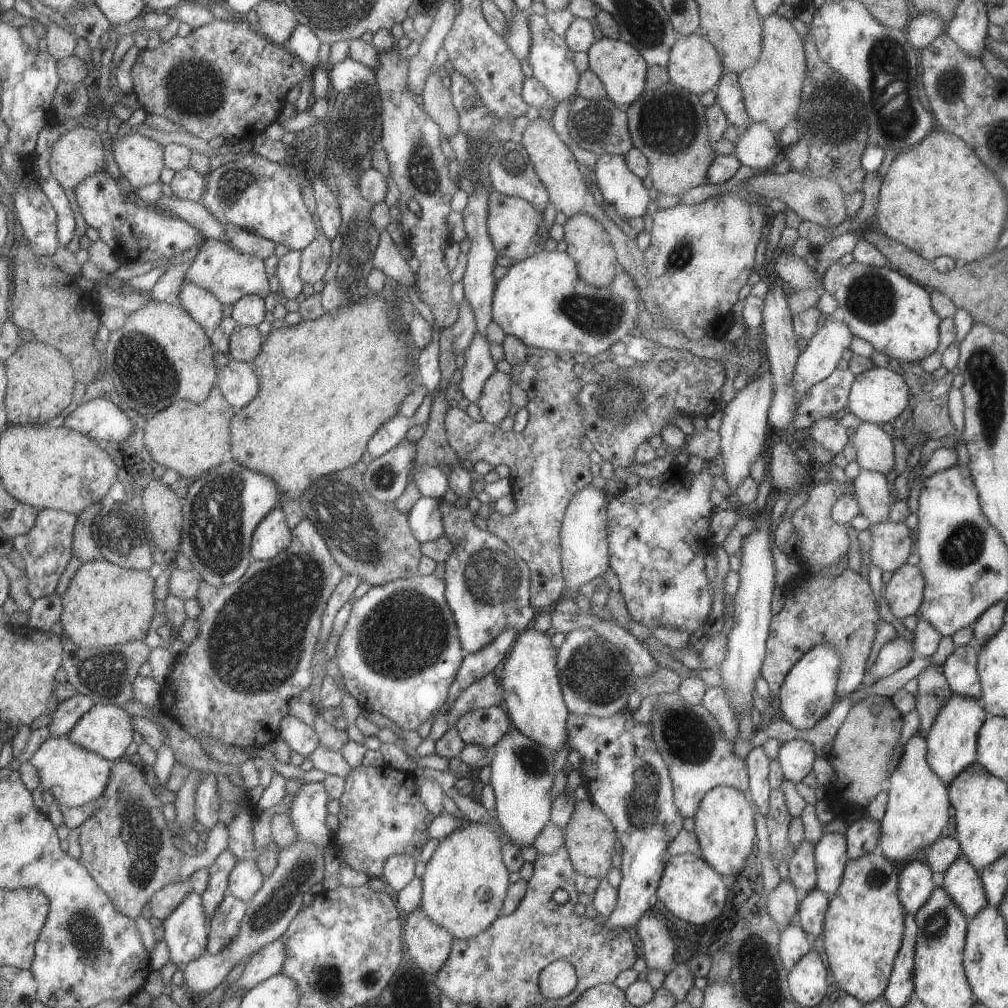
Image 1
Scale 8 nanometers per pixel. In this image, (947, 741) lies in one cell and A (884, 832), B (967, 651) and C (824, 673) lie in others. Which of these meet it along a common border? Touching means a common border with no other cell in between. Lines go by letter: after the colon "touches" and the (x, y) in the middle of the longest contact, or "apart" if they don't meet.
A: touches (929, 765)
B: touches (965, 696)
C: apart

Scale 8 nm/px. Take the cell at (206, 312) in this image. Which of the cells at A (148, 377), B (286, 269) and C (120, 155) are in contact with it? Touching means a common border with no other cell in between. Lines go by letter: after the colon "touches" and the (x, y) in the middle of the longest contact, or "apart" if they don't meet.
A: touches (196, 320)
B: apart
C: apart

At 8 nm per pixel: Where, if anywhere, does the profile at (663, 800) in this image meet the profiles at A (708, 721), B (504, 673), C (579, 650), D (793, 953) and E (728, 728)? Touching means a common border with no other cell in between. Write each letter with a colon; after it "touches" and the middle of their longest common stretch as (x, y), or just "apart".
A: touches (666, 769)
B: touches (564, 727)
C: touches (591, 715)
D: apart
E: apart

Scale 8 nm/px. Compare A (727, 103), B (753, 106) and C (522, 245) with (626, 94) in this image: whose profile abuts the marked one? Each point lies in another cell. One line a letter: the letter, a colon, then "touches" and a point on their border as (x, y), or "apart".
A: apart
B: apart
C: apart

